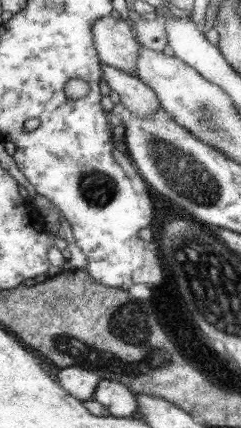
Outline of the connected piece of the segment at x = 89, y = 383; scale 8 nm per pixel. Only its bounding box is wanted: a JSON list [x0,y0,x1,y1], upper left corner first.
[58,366,101,401]

